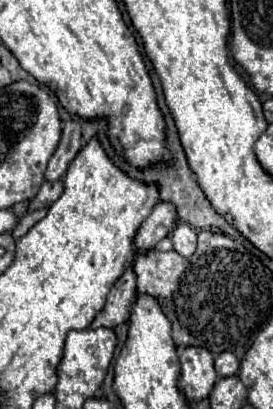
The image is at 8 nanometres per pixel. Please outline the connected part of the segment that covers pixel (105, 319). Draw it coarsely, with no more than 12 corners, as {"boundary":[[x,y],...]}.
{"boundary":[[130,265],[110,289],[102,313],[90,327],[116,327],[128,321],[136,297]]}

